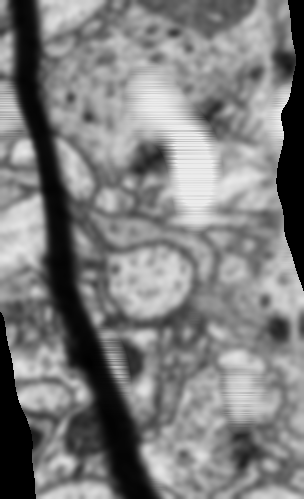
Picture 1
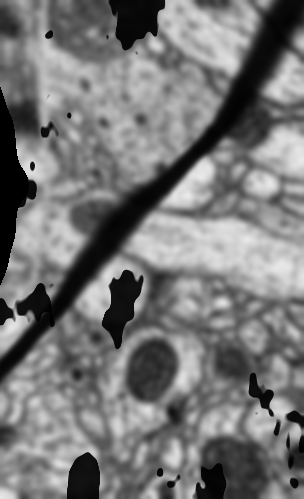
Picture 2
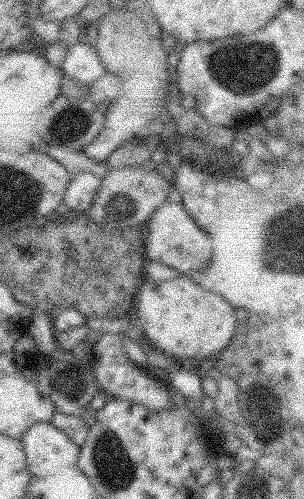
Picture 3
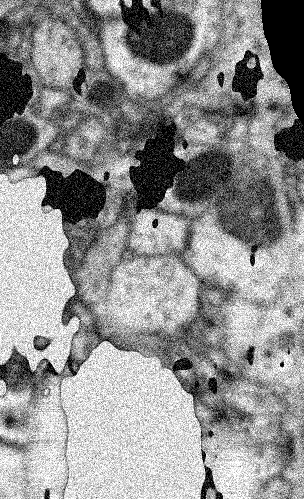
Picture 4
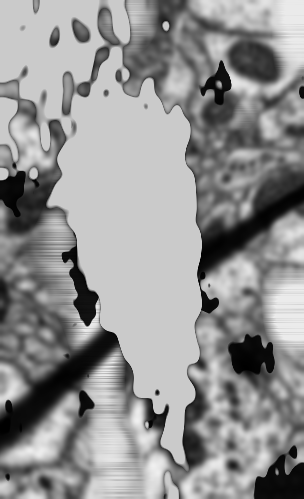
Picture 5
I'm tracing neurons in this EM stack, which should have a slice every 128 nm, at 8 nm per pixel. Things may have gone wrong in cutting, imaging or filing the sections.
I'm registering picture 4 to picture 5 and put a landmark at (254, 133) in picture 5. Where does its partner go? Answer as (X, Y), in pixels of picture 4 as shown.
(163, 110)

